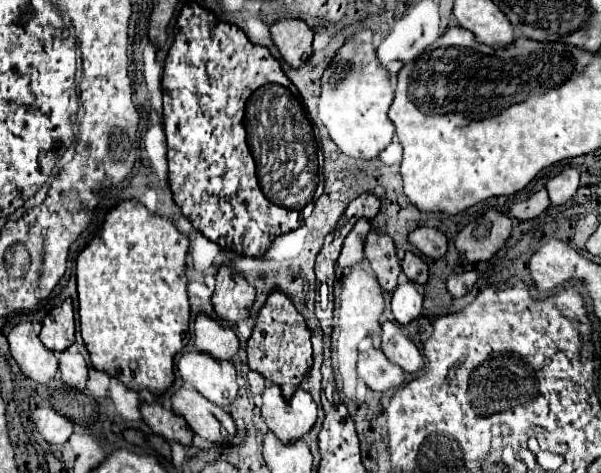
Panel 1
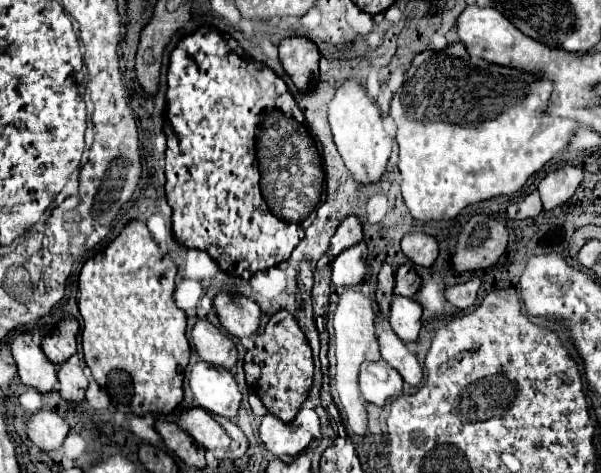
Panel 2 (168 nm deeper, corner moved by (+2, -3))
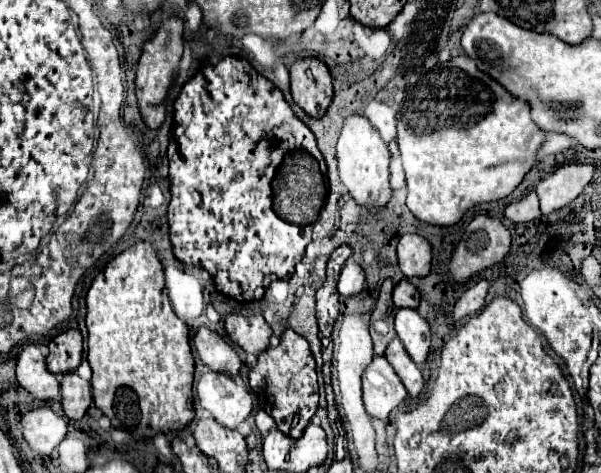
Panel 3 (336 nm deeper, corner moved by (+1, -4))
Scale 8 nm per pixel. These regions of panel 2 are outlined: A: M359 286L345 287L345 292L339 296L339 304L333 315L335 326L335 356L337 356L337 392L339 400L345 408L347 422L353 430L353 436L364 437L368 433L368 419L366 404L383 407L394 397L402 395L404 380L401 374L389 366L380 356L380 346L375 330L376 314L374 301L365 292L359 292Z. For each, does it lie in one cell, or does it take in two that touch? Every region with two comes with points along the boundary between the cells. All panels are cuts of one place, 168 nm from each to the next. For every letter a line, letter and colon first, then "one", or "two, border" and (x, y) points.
A: two, border (381, 359), (365, 360), (359, 367), (357, 383), (361, 398), (366, 403)

